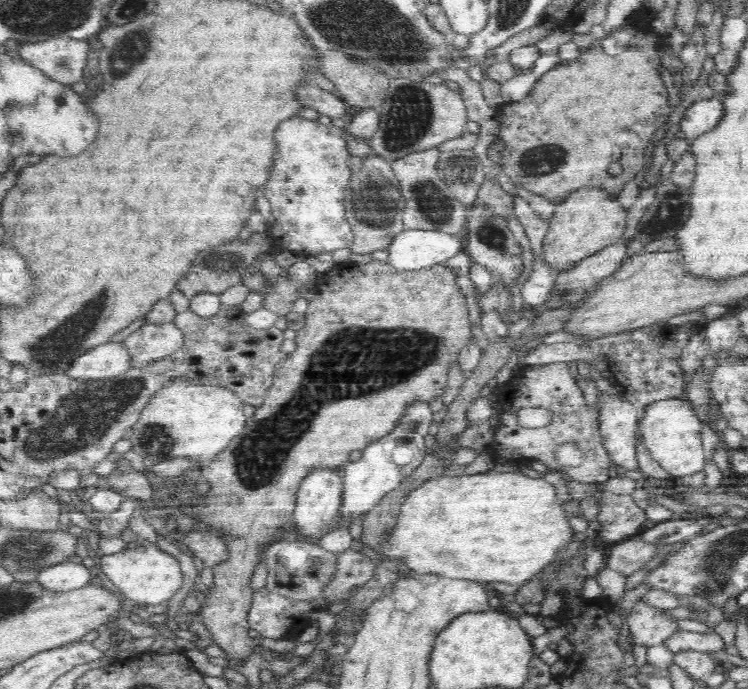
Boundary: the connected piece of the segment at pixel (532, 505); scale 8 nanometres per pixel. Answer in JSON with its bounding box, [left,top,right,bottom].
[380,470,576,585]

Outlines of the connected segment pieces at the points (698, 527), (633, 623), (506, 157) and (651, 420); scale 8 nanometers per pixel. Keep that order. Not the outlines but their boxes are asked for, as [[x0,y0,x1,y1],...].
[[637,517,712,546],[626,600,680,649],[497,9,671,206],[636,398,704,478]]

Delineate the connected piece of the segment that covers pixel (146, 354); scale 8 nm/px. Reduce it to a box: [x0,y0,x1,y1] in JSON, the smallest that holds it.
[122,322,183,369]

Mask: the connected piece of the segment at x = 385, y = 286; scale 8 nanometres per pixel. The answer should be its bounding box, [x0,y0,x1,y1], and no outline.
[183,260,473,670]

